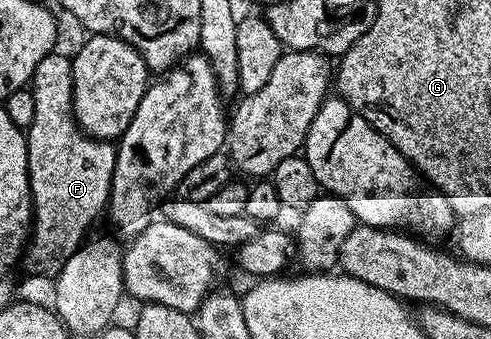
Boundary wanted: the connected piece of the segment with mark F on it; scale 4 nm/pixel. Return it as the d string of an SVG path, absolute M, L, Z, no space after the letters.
M55 52L53 54L49 54L48 56L44 56L44 60L40 60L40 64L36 64L36 72L34 73L34 77L32 79L32 89L34 92L34 99L36 100L36 113L32 116L32 124L25 131L26 136L26 147L28 148L28 172L30 173L30 205L32 207L32 225L30 228L30 236L26 244L26 249L20 259L21 265L24 267L26 265L26 270L30 274L50 274L49 276L57 275L59 270L64 268L64 264L71 256L74 255L75 252L83 245L82 242L86 238L86 233L90 230L90 225L93 224L94 221L97 220L98 217L103 217L104 211L107 209L108 203L110 201L110 189L112 188L112 176L114 175L114 165L116 164L116 156L118 155L115 143L110 140L99 140L97 138L92 138L87 136L84 131L82 131L82 127L78 125L77 120L74 119L74 89L72 88L72 68L70 67L70 58L67 55L62 55L61 52Z

